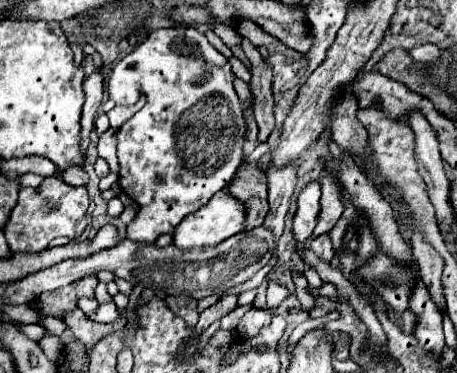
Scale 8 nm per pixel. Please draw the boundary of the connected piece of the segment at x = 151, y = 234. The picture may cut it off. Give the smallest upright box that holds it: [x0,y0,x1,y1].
[108,28,244,244]

